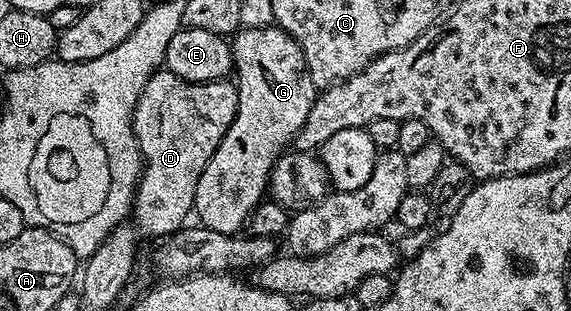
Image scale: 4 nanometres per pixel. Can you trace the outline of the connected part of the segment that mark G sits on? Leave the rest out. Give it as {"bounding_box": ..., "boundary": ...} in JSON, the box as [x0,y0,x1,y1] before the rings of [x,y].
{"bounding_box":[193,27,319,235],"boundary":[[[280,27],[238,30],[232,36],[231,46],[239,109],[235,113],[235,121],[231,121],[231,129],[227,129],[223,141],[219,141],[219,149],[215,149],[211,161],[207,161],[203,177],[199,177],[199,189],[195,189],[193,202],[193,211],[201,218],[198,219],[200,226],[215,229],[215,233],[224,235],[238,234],[248,224],[249,214],[266,198],[273,162],[292,144],[299,129],[303,129],[303,121],[307,121],[307,113],[311,113],[311,105],[319,94],[319,88],[311,81],[311,73],[299,45]]]}

